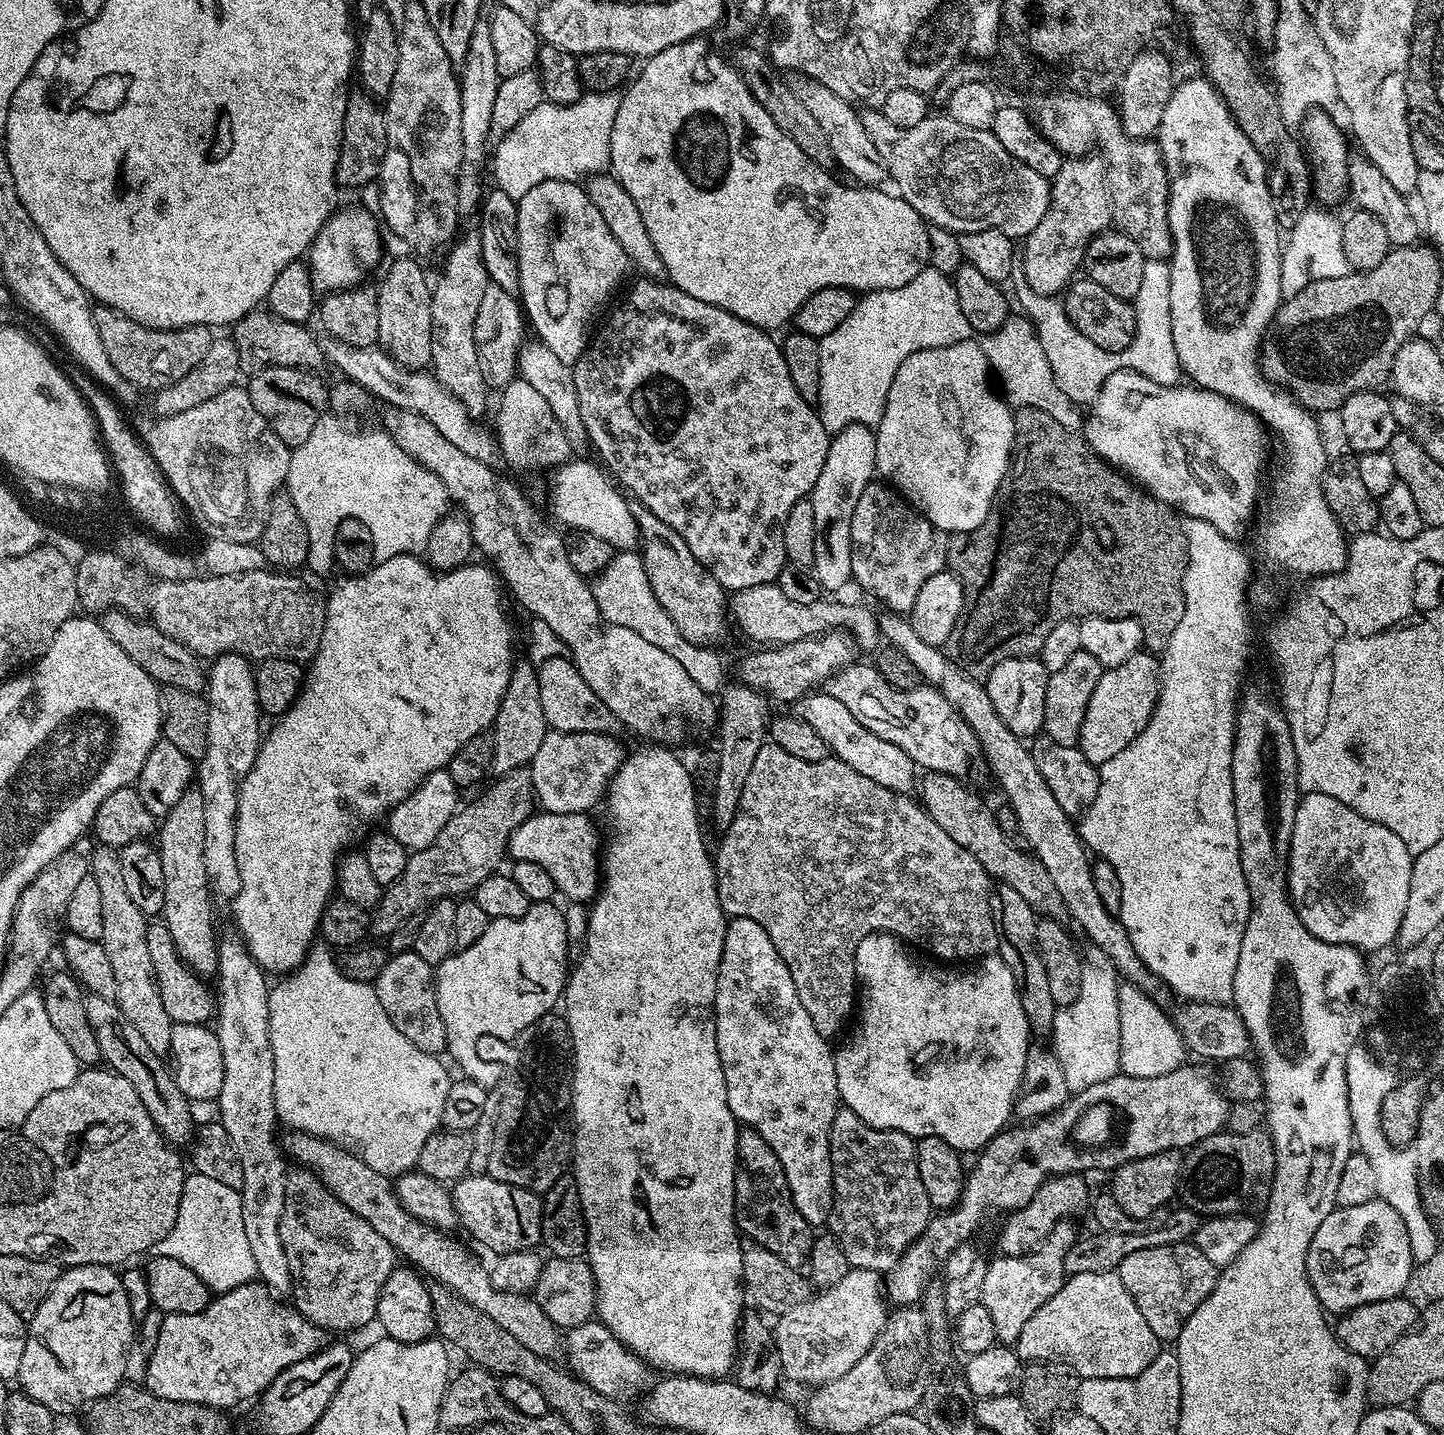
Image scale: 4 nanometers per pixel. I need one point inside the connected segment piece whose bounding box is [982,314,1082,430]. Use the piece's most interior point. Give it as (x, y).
(1014, 353)

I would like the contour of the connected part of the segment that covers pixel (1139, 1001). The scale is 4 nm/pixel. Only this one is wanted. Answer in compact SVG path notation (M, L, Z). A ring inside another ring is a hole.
M1121 987L1119 993L1120 1072L1134 1078L1158 1078L1181 1067L1185 1063L1186 1049L1169 1013L1167 1016L1154 1001L1144 997L1147 995L1143 991L1135 987Z

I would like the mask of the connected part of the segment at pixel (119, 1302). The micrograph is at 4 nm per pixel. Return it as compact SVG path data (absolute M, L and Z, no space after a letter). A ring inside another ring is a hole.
M106 1264L65 1267L56 1285L48 1291L44 1303L31 1313L26 1324L26 1346L22 1350L18 1384L27 1396L34 1398L34 1402L42 1402L42 1406L57 1414L79 1413L98 1398L110 1394L119 1384L125 1383L128 1351L132 1348L132 1335L138 1324L132 1318L128 1295L120 1278L121 1273Z

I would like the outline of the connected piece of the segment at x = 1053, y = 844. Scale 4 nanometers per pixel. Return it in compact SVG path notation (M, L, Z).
M884 615L888 616L879 617L883 639L891 647L906 654L906 658L910 658L910 662L918 666L921 681L939 689L953 701L964 715L964 721L975 730L983 759L984 756L988 759L988 764L992 767L1001 790L1004 791L1003 799L1014 810L1014 814L1018 814L1018 822L1022 822L1022 832L1026 834L1030 852L1041 860L1054 886L1058 888L1062 902L1067 908L1067 915L1076 919L1077 926L1092 939L1091 945L1106 953L1117 973L1123 979L1125 976L1129 985L1139 986L1144 990L1154 987L1158 984L1157 977L1149 972L1144 965L1144 959L1134 950L1124 925L1113 912L1102 906L1102 898L1098 898L1092 873L1094 860L1089 849L1085 848L1084 841L1080 839L1073 817L1068 816L1066 810L1062 810L1058 798L1050 794L1050 786L1046 786L1046 778L1042 778L1038 770L1035 755L1030 748L1028 752L1027 746L1024 745L1027 743L1021 737L1015 736L1004 725L1002 718L998 718L998 710L994 710L994 702L990 702L987 687L979 679L967 676L940 648L930 646L930 642L922 642L922 638L914 634L911 623L903 615Z

